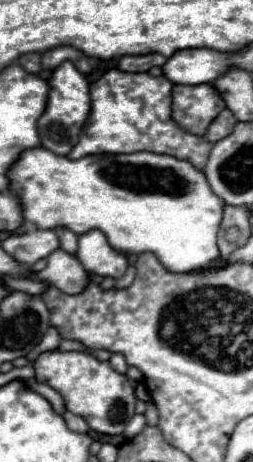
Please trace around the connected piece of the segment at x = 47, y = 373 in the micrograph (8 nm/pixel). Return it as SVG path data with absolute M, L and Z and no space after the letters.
M84 351L42 353L36 359L36 381L56 389L62 395L66 409L74 415L84 417L88 427L96 433L122 435L128 421L134 415L136 395L128 377L116 373L108 361L102 361L102 363L96 361L96 357L92 357L90 353L84 353Z

